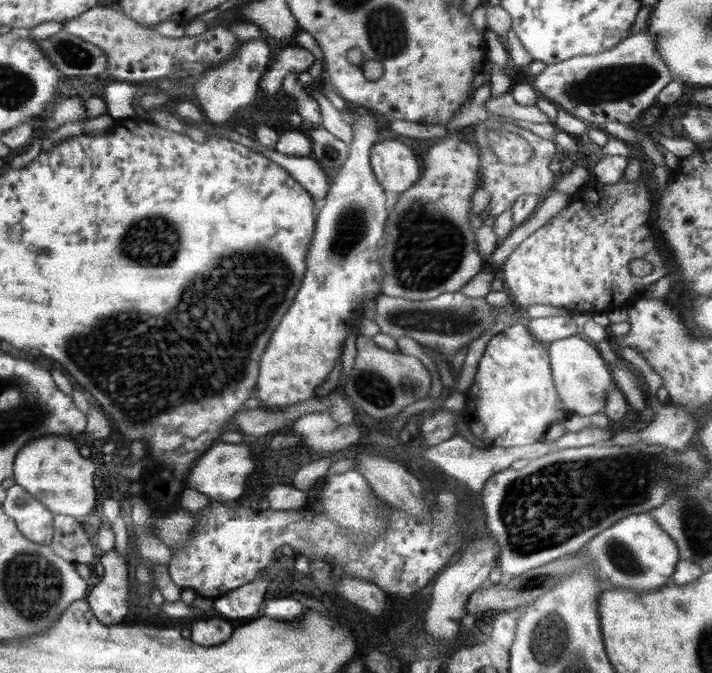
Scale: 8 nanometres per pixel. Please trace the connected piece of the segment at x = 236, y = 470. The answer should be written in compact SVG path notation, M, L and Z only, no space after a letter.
M218 440L196 461L195 466L188 471L188 477L184 481L185 488L196 490L206 495L210 500L230 504L244 493L244 484L248 476L254 472L256 464L250 456L248 446L228 444Z

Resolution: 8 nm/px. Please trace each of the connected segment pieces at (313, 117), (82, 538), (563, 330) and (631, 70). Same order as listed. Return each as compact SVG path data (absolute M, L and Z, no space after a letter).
M293 72L284 79L282 83L284 92L288 92L294 102L296 102L296 112L302 116L303 120L322 127L322 114L318 101L306 89L303 83L299 81L298 73Z
M58 514L54 515L53 527L52 543L49 547L52 552L73 563L92 562L96 549L84 532L82 520Z
M570 312L562 316L532 318L527 327L530 334L540 342L554 342L554 340L578 334L578 326L572 319L572 313Z
M648 33L626 37L614 48L596 55L574 56L548 65L532 86L540 97L593 125L639 122L648 107L658 102L663 88L674 80L673 72L660 60L655 36Z

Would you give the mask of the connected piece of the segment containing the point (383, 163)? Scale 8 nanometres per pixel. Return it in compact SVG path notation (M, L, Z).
M396 140L376 141L370 149L370 160L373 173L385 191L403 193L421 176L410 146Z

